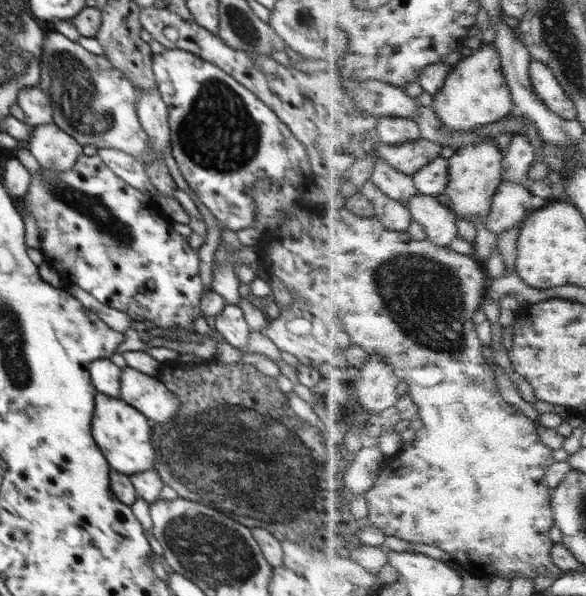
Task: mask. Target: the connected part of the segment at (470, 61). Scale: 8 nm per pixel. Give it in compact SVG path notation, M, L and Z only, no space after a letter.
M484 44L471 56L462 58L450 72L444 88L434 97L433 106L442 122L452 130L478 130L508 118L517 111L513 89L506 76L502 54L496 44Z

